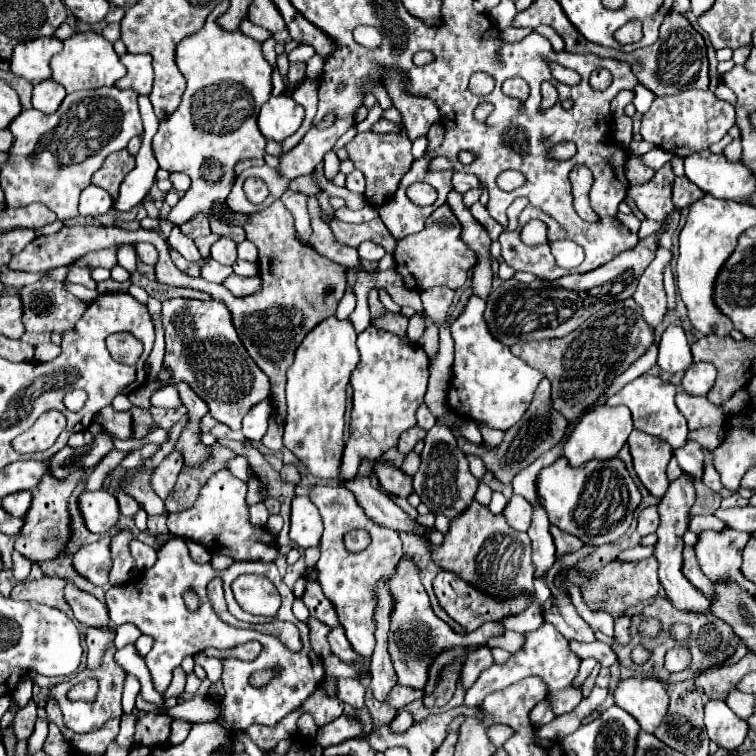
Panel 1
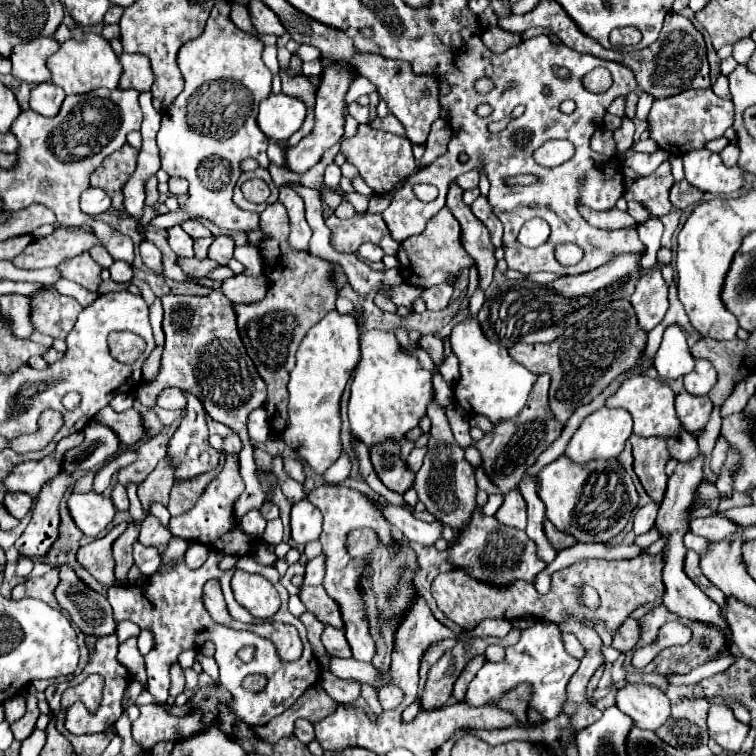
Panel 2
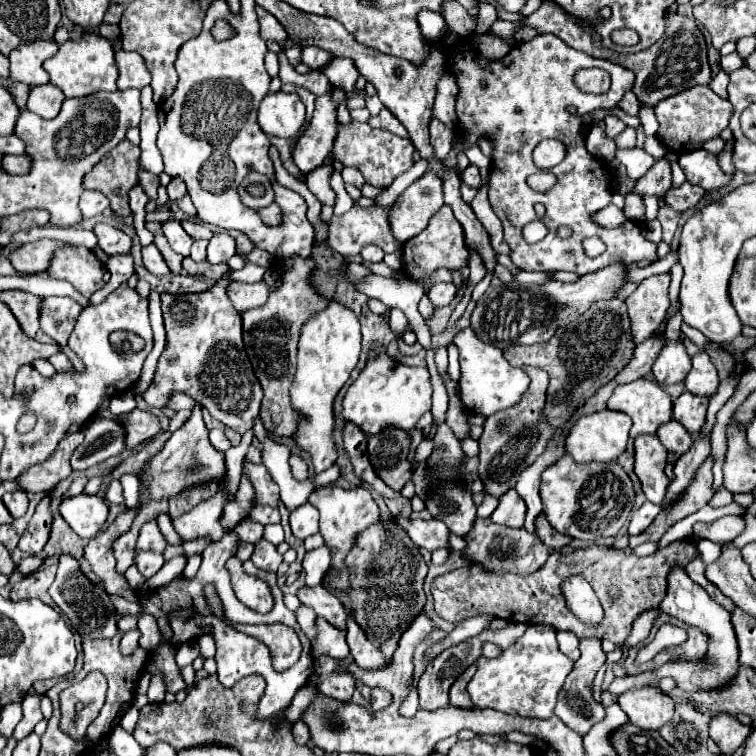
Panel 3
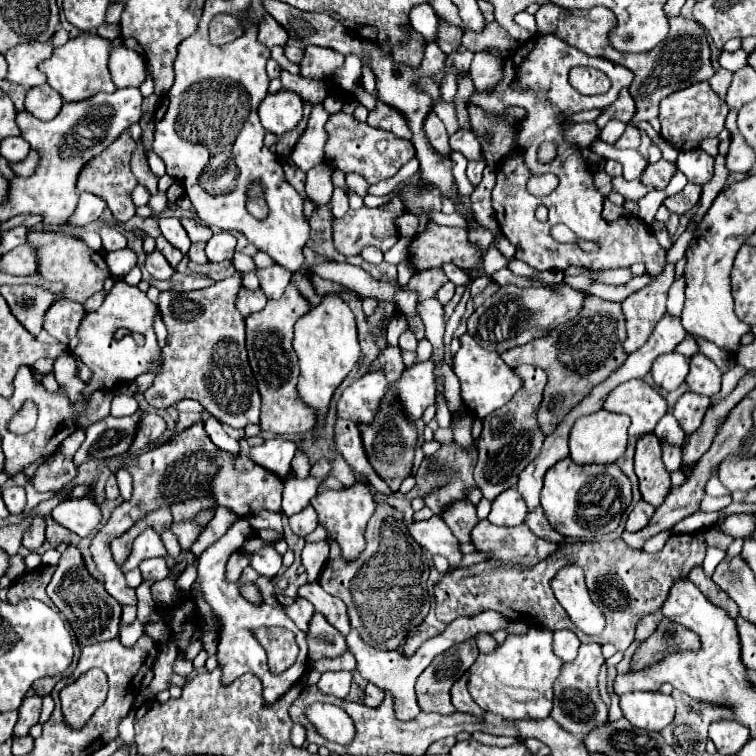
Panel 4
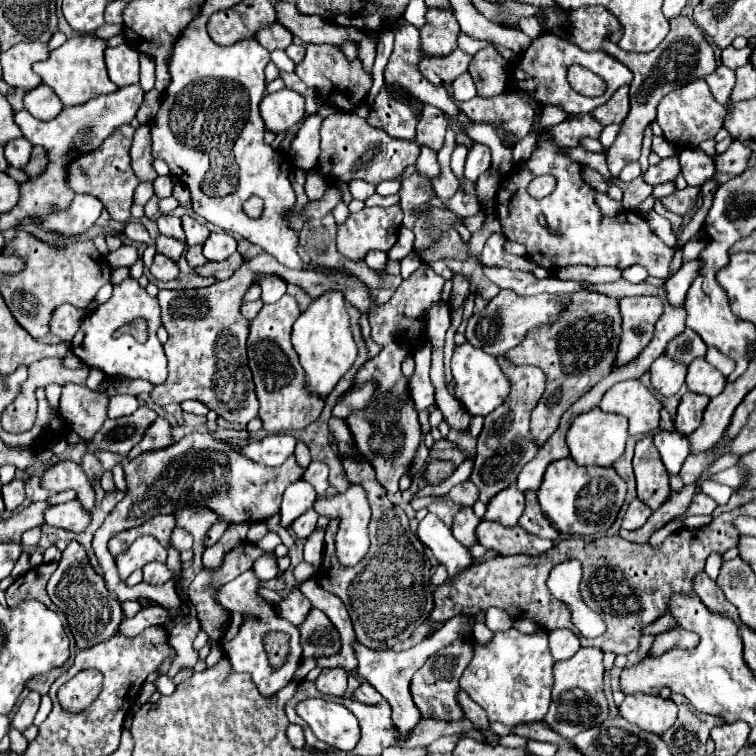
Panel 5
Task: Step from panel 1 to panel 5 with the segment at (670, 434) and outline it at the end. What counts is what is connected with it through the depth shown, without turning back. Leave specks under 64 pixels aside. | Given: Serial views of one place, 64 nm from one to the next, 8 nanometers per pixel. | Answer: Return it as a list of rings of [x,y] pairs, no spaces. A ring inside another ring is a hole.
[[[626,380],[604,394],[600,408],[626,416],[630,420],[630,436],[644,436],[658,428],[662,402],[640,380]]]

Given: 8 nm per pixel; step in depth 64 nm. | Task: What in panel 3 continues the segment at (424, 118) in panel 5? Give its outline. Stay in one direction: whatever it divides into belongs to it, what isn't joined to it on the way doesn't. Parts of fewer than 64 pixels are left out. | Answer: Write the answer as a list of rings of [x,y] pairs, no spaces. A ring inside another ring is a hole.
[[[440,120],[430,122],[430,144],[434,148],[436,158],[442,160],[448,156],[448,152],[452,148],[452,136],[454,136],[454,132],[448,126],[444,126]]]

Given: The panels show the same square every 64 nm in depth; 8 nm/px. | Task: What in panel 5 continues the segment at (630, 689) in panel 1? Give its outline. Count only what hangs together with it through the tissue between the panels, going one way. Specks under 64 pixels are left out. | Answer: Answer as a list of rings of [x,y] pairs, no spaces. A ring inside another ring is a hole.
[[[650,694],[626,696],[618,710],[622,718],[654,734],[664,734],[674,724],[678,714],[678,708],[672,700]]]

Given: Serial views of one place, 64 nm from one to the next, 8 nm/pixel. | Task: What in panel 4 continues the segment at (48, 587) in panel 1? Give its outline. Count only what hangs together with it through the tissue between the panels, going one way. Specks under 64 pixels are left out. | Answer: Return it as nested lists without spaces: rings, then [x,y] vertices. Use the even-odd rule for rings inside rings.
[[[40,566],[34,572],[28,572],[22,578],[18,578],[8,590],[8,602],[16,604],[24,596],[32,596],[36,600],[44,600],[44,604],[48,604],[50,608],[57,610],[54,602],[46,594],[46,586],[48,586],[54,570],[56,570],[56,566]]]

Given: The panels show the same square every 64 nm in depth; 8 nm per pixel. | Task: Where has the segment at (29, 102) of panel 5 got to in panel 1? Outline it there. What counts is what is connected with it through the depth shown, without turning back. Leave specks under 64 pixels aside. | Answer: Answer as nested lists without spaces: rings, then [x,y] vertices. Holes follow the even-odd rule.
[[[48,78],[48,80],[42,80],[34,86],[32,106],[44,114],[54,114],[60,108],[64,96],[66,96],[64,86],[58,84],[56,80]]]

